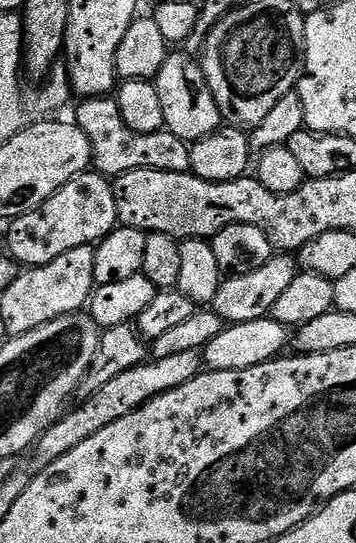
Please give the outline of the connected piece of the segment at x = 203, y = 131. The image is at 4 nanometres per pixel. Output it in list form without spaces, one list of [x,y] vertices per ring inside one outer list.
[[[180,50],[169,53],[166,63],[155,76],[154,85],[162,107],[165,129],[172,135],[191,144],[221,129],[224,122],[221,110],[206,84],[204,71],[190,54]]]

